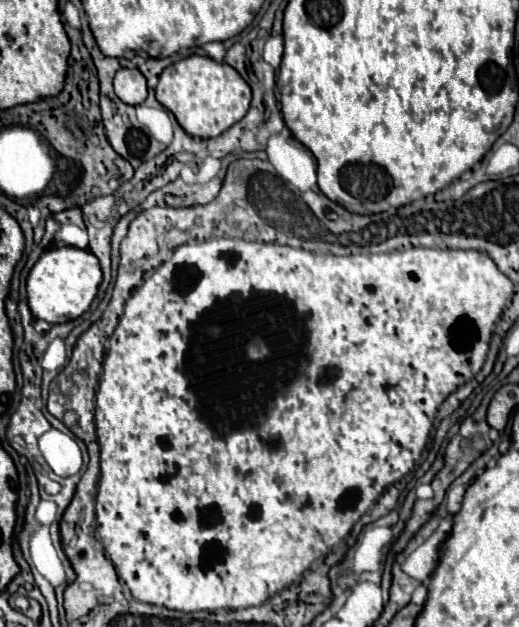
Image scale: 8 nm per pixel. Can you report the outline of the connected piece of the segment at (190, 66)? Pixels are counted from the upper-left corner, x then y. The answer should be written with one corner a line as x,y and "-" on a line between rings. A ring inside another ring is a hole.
196,54
164,68
156,86
156,100
176,116
186,134
198,138
216,138
240,122
250,108
250,98
248,84
232,66

